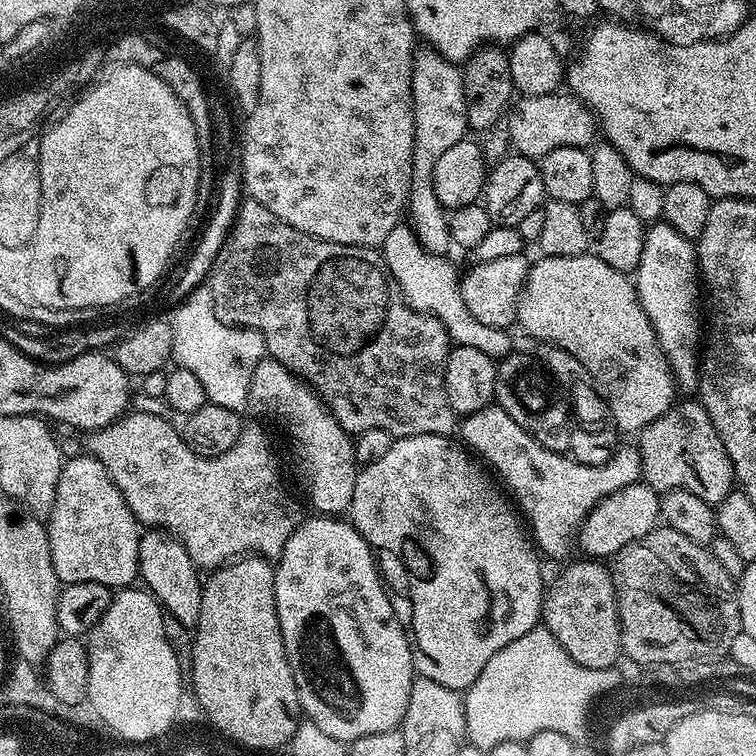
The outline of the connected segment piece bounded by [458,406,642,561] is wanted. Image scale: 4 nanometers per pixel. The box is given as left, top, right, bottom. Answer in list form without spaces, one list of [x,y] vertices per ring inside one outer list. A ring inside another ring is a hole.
[[[495,406],[463,417],[458,424],[458,436],[499,477],[502,484],[504,479],[503,487],[514,500],[516,495],[515,503],[530,529],[531,539],[537,549],[545,557],[553,556],[560,561],[574,548],[580,526],[593,506],[602,498],[614,494],[614,490],[622,490],[637,483],[642,476],[639,447],[617,447],[602,466],[586,466],[572,459],[571,455],[546,450],[544,441],[535,440],[525,428],[514,422],[514,418],[510,418],[510,414],[506,414],[506,410]]]

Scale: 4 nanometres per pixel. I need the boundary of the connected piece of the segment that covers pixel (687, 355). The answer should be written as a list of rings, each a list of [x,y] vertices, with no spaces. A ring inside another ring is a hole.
[[[663,222],[649,227],[644,233],[642,258],[634,273],[638,302],[654,326],[662,354],[668,359],[668,369],[677,389],[692,394],[700,387],[702,363],[702,281],[696,263],[696,245],[674,226]]]

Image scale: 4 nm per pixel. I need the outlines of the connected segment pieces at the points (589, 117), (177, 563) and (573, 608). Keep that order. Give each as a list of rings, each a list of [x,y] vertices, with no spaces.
[[[559,91],[541,96],[521,95],[507,113],[506,127],[511,147],[519,155],[533,158],[542,158],[550,154],[550,150],[559,148],[587,149],[592,135],[597,135],[598,132],[592,113],[583,103],[573,95],[561,94]]]
[[[145,531],[138,546],[138,566],[143,587],[151,592],[165,613],[174,615],[184,627],[195,629],[202,614],[202,576],[190,554],[186,554],[186,546],[174,540],[169,532]]]
[[[579,558],[573,564],[565,563],[560,573],[547,585],[544,594],[544,607],[542,609],[542,624],[550,634],[578,662],[587,668],[602,670],[612,668],[616,659],[621,659],[622,649],[620,646],[620,619],[618,618],[618,602],[616,601],[616,587],[612,581],[611,571],[604,568],[599,559]]]

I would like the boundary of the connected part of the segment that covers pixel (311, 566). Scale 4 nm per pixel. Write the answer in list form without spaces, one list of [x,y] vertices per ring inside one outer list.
[[[312,514],[305,519],[304,523],[290,534],[282,554],[275,561],[274,571],[276,574],[276,609],[278,610],[278,622],[282,630],[282,638],[286,646],[286,654],[290,662],[290,670],[294,674],[294,686],[298,690],[300,707],[303,715],[318,730],[322,730],[324,736],[329,736],[341,742],[351,742],[358,738],[366,738],[366,734],[382,734],[399,729],[404,723],[406,706],[410,702],[410,690],[414,679],[414,669],[412,667],[412,644],[409,633],[400,624],[400,619],[396,617],[396,611],[392,605],[391,595],[382,583],[380,570],[376,562],[376,553],[358,534],[354,525],[344,518],[337,518],[332,514]]]

